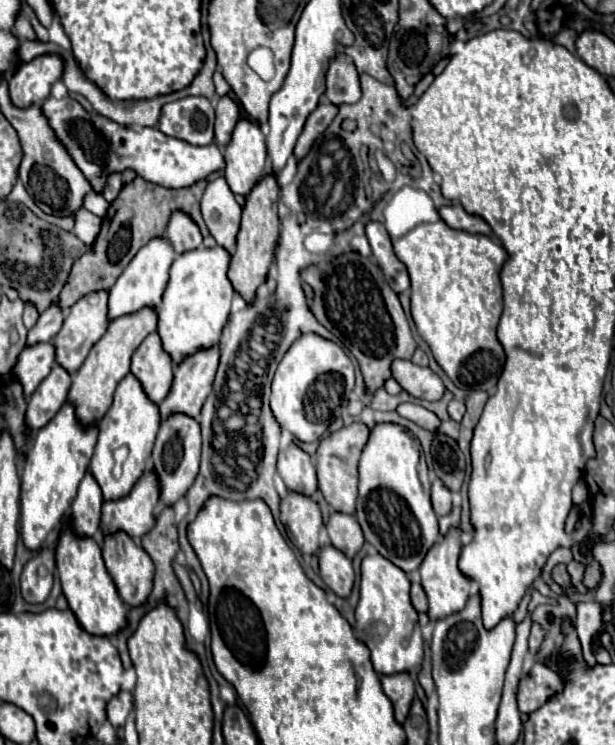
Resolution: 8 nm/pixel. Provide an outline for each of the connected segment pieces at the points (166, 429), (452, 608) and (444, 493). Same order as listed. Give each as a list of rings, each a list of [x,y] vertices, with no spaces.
[[[174,415],[174,419],[166,419],[166,423],[160,425],[152,451],[152,473],[158,479],[160,501],[164,505],[174,505],[180,497],[186,495],[186,491],[194,483],[200,467],[200,445],[200,427],[194,419],[186,419],[186,415]]]
[[[450,529],[448,535],[442,537],[440,543],[436,543],[426,559],[420,565],[420,577],[422,577],[422,587],[428,595],[428,617],[430,621],[444,619],[452,613],[458,613],[464,609],[468,597],[472,595],[472,583],[458,571],[458,555],[460,555],[460,533],[458,529]]]
[[[440,479],[432,481],[432,507],[436,515],[448,515],[452,509],[452,493]]]

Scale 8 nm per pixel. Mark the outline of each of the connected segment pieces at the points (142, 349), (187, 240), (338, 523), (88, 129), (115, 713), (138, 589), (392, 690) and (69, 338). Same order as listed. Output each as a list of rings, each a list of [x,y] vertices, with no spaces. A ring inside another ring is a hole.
[[[150,333],[134,351],[130,373],[140,381],[144,393],[152,403],[162,403],[162,399],[170,391],[170,379],[174,379],[174,375],[170,359],[162,355],[158,333]]]
[[[178,211],[178,215],[170,217],[164,237],[174,247],[176,253],[192,251],[202,245],[202,235],[200,235],[198,225],[192,219],[186,219],[186,215],[182,215],[182,211]]]
[[[334,513],[326,525],[326,531],[328,531],[330,543],[338,551],[342,551],[348,559],[352,559],[364,545],[364,535],[354,515]]]
[[[48,97],[42,103],[42,113],[48,119],[50,129],[56,139],[66,147],[68,155],[76,163],[76,167],[84,173],[96,193],[104,191],[106,175],[122,173],[126,169],[136,171],[142,179],[162,185],[162,187],[188,187],[200,179],[210,177],[216,171],[224,169],[224,157],[218,145],[196,147],[182,139],[174,139],[164,135],[158,127],[144,127],[142,131],[134,131],[132,127],[118,125],[108,117],[88,113],[78,101],[64,97],[54,99]]]
[[[120,691],[114,699],[108,703],[108,721],[114,729],[120,729],[126,723],[126,717],[132,711],[132,697],[128,691]]]
[[[116,533],[116,535],[110,535],[104,539],[102,557],[104,557],[106,569],[116,585],[116,591],[122,597],[122,601],[130,607],[140,607],[142,603],[146,603],[146,599],[152,591],[152,585],[154,585],[154,563],[150,559],[150,555],[146,555],[146,551],[142,551],[142,547],[136,547],[134,541],[126,533]]]
[[[396,673],[396,675],[382,675],[380,677],[382,689],[386,697],[394,705],[394,717],[398,723],[402,723],[410,711],[412,699],[414,699],[414,683],[408,673]]]
[[[96,291],[94,295],[86,295],[86,299],[80,299],[70,307],[68,317],[62,323],[62,329],[54,337],[54,349],[56,349],[56,363],[64,367],[68,373],[74,373],[80,369],[84,363],[88,351],[92,345],[106,333],[108,319],[106,319],[106,303],[108,303],[108,293],[106,291]]]

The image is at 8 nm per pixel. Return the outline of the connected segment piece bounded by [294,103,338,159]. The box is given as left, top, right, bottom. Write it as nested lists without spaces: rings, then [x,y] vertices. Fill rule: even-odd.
[[[320,103],[306,119],[306,127],[302,131],[302,135],[298,137],[296,143],[296,159],[302,159],[302,155],[306,155],[306,151],[310,151],[310,143],[314,143],[314,139],[332,123],[332,119],[336,117],[338,107],[332,103]]]

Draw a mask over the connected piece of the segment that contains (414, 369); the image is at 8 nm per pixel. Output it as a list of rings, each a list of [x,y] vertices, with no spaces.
[[[394,359],[390,365],[390,371],[392,371],[392,377],[400,383],[400,387],[416,399],[438,401],[446,391],[444,383],[430,367],[414,365],[408,359]]]

